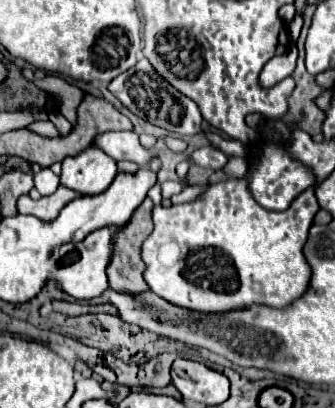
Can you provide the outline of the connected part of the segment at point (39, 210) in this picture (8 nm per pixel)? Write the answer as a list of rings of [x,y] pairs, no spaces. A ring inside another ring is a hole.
[[[59,186],[55,190],[55,194],[39,198],[39,200],[31,200],[29,196],[21,196],[17,200],[17,210],[19,214],[37,216],[39,220],[55,220],[55,216],[59,216],[61,208],[77,196],[79,196],[77,192]]]

